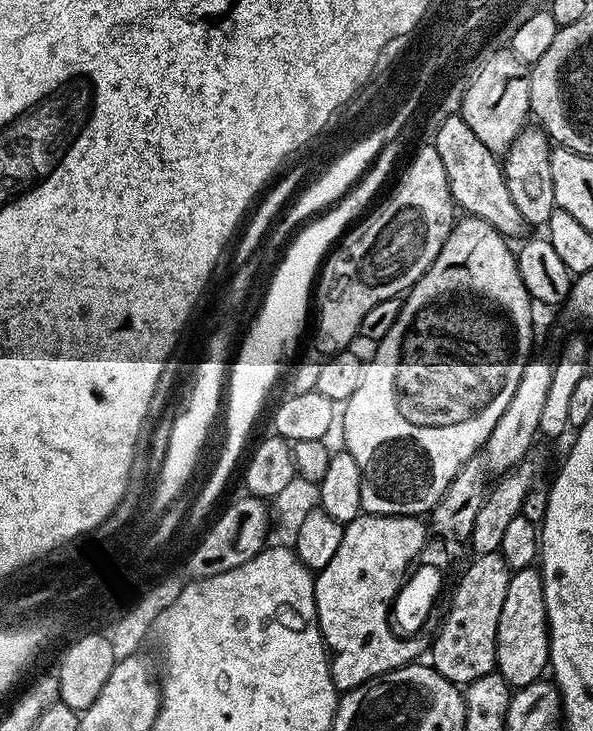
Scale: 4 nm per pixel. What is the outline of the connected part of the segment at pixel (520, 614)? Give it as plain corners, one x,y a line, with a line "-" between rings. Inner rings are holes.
539,567
523,568
513,572
510,586
506,586
506,602
502,602
502,615
498,617
498,654
496,671
513,689
525,688
545,675
548,662
548,615
544,597
544,580

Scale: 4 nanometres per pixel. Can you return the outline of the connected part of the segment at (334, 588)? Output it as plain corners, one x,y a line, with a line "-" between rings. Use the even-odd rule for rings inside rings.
361,514
344,525
342,543
334,553
334,558
326,562
323,570
315,573
316,613
320,619
320,630
324,633
327,651
330,653
332,681
336,683
337,689
356,688
374,679
375,676
382,675
383,672
403,668
404,665
413,663
419,657
416,656
420,652
418,645
411,644
413,642
411,639
398,637
392,632
389,612
410,569
421,559
420,551
423,550
428,536
430,537
429,529
425,521
418,516

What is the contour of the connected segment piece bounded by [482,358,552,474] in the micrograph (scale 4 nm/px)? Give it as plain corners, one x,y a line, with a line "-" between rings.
529,359
526,370
522,370
522,382
518,382
518,390
514,390
514,398
510,398
510,406
506,406
506,414
498,418
498,426
494,426
487,444
482,449
489,473
503,474
511,471
532,452
532,439
540,436
538,421
542,406
546,402
546,390
550,390
552,364
536,359

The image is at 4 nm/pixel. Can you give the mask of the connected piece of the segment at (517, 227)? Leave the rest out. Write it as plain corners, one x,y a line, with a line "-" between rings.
459,113
446,118
445,122
437,125
432,143
438,150
442,164
446,167
447,180
450,182
453,203
464,210
467,215
478,217
490,222
505,239
523,239
530,226
516,208
507,184
499,157
488,147
483,146
470,126

